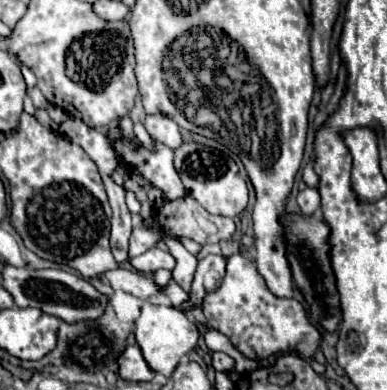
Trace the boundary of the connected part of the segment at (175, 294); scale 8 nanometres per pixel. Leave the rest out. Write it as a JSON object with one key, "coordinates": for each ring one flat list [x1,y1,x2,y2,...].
{"coordinates":[[171,279,169,283,167,283,167,289,165,289,165,295,169,297,169,301,171,301,171,305,173,307,179,307,185,299,187,299,187,293]]}

